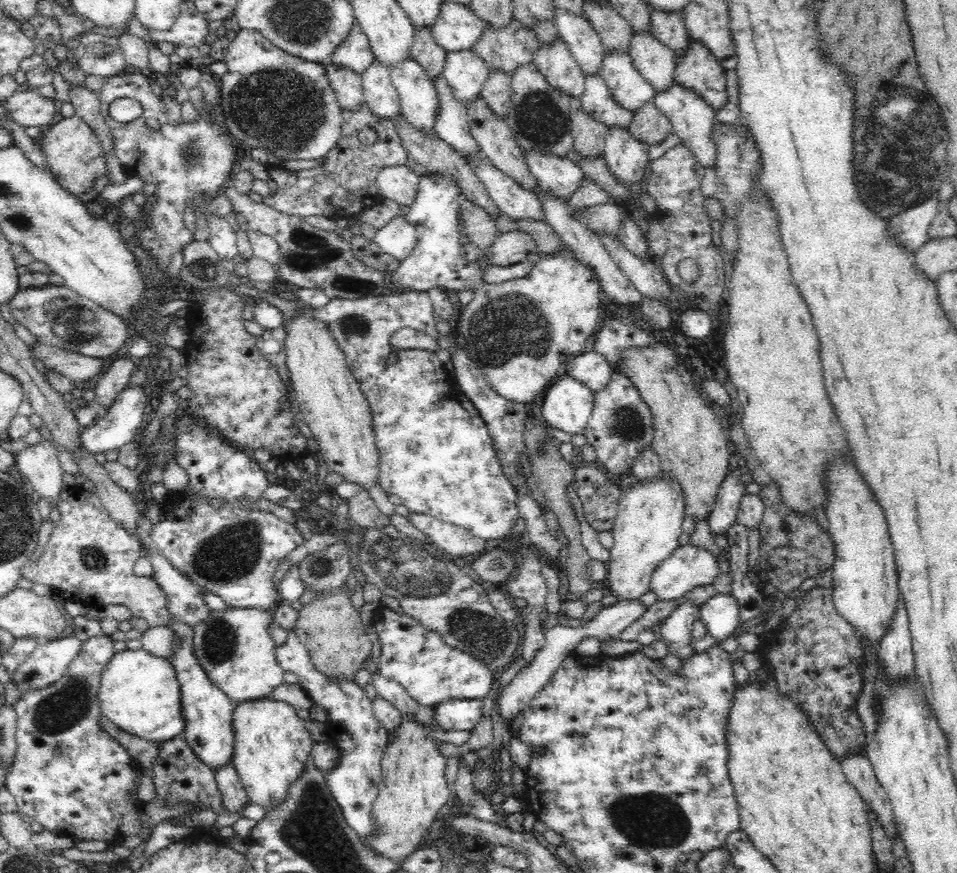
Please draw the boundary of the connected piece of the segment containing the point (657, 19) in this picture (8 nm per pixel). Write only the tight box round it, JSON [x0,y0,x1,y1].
[650,7,689,58]

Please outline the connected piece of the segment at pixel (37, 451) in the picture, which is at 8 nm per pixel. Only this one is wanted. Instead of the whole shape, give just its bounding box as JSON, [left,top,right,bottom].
[16,439,65,508]

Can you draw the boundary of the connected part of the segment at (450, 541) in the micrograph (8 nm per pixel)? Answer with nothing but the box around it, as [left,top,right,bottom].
[407,512,490,556]

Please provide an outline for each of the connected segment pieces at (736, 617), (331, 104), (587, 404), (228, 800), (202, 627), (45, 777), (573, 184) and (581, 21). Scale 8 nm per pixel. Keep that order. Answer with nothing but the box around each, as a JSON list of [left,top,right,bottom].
[[700,593,741,641],[220,29,342,162],[542,373,594,434],[214,762,249,817],[194,608,285,705],[6,636,151,844],[524,150,585,202],[554,8,605,76]]

